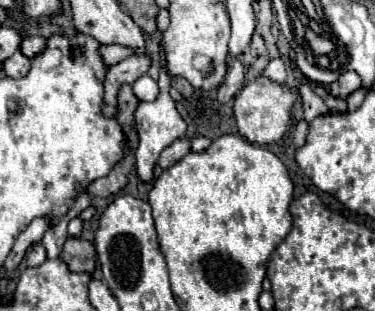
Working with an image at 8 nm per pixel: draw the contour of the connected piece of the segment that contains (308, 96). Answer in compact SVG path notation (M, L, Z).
M299 84L297 90L299 90L299 96L301 96L301 100L303 100L303 110L305 110L303 120L305 120L305 122L311 122L315 116L329 112L329 108L327 108L327 104L323 102L323 98L317 96L307 84Z

